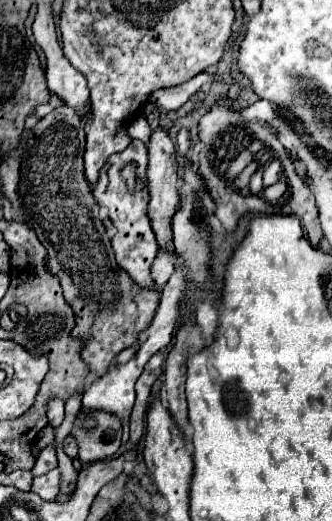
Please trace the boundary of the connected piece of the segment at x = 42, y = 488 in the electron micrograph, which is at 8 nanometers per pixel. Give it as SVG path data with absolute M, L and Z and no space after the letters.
M52 469L50 473L42 475L42 477L34 477L32 481L32 491L38 493L42 499L46 501L52 501L54 495L60 491L60 471L58 469Z

